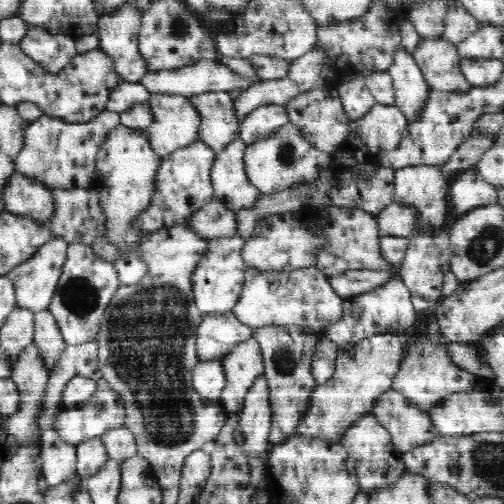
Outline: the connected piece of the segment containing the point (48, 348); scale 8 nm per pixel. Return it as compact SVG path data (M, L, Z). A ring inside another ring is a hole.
M48 309L34 313L34 324L33 344L41 353L41 358L43 358L49 374L67 345L56 324L56 318Z

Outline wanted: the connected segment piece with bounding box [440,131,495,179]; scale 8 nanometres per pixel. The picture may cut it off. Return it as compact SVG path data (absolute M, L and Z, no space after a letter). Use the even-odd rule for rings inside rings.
M472 132L471 135L452 153L452 156L441 164L441 172L446 179L458 171L475 167L481 156L495 143L494 138L480 132Z

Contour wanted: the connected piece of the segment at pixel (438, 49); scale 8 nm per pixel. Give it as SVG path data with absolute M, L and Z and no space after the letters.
M424 38L418 43L418 46L411 52L417 65L420 67L428 86L431 90L440 92L466 92L473 86L468 83L462 69L460 69L460 58L457 45L443 38Z

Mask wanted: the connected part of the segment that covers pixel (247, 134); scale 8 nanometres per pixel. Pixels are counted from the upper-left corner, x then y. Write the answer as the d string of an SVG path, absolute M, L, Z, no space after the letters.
M281 104L262 105L247 114L239 124L240 138L247 144L274 134L276 129L289 123L286 107Z

